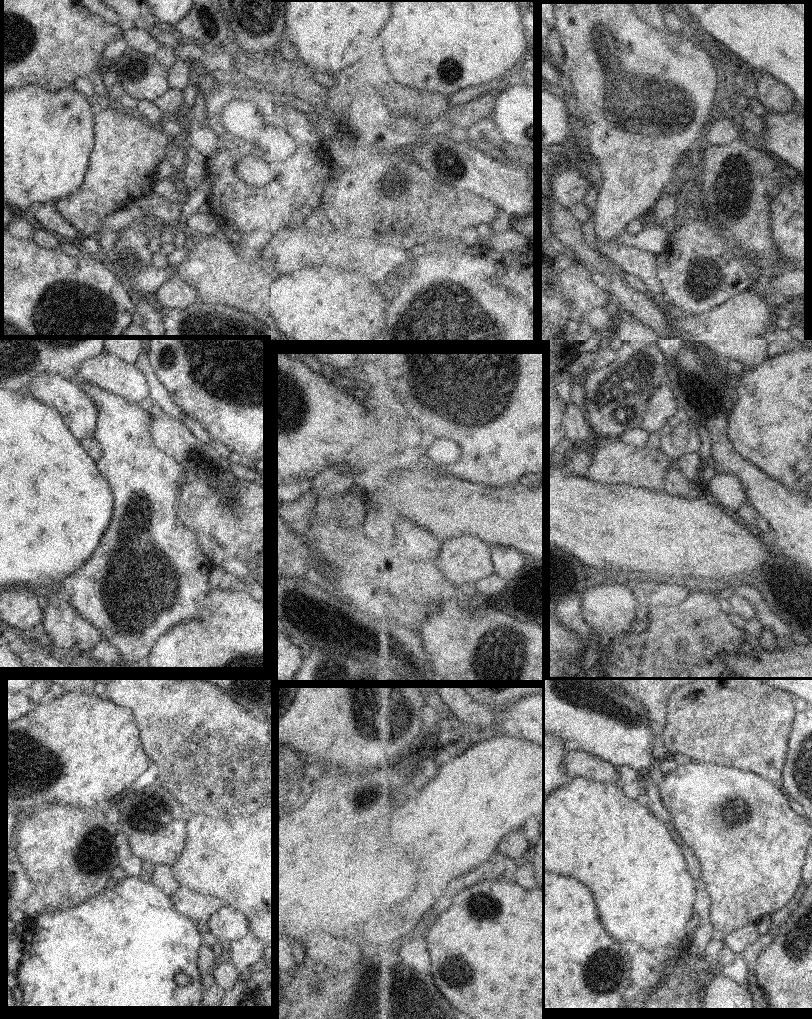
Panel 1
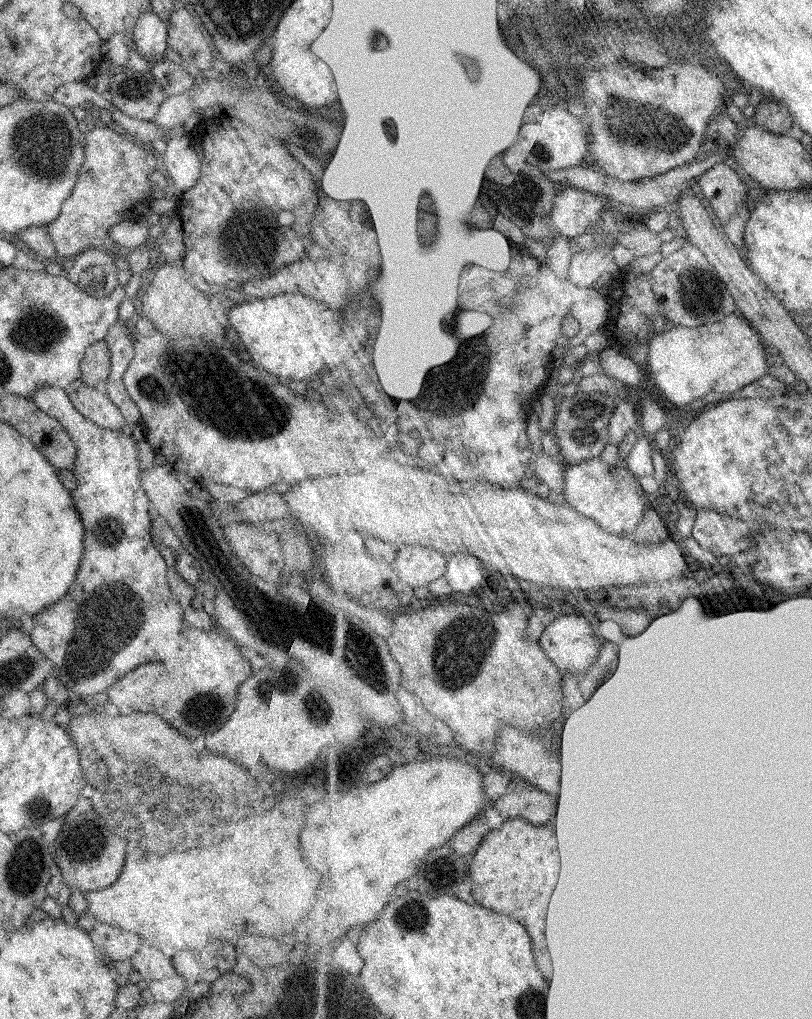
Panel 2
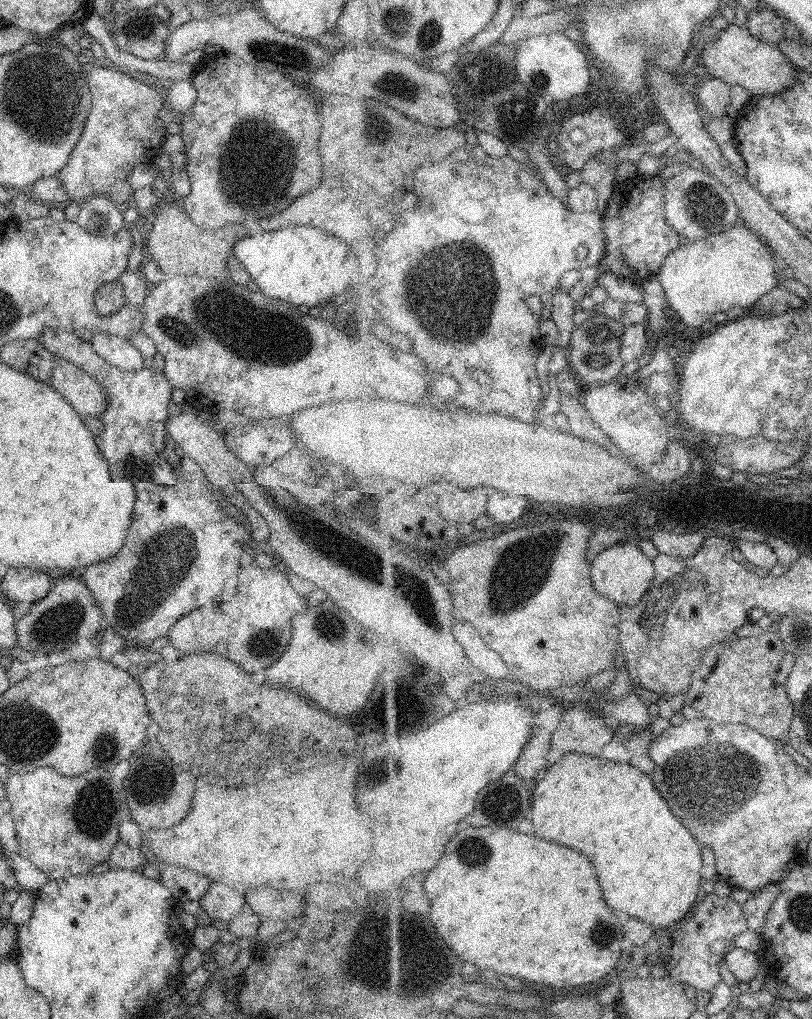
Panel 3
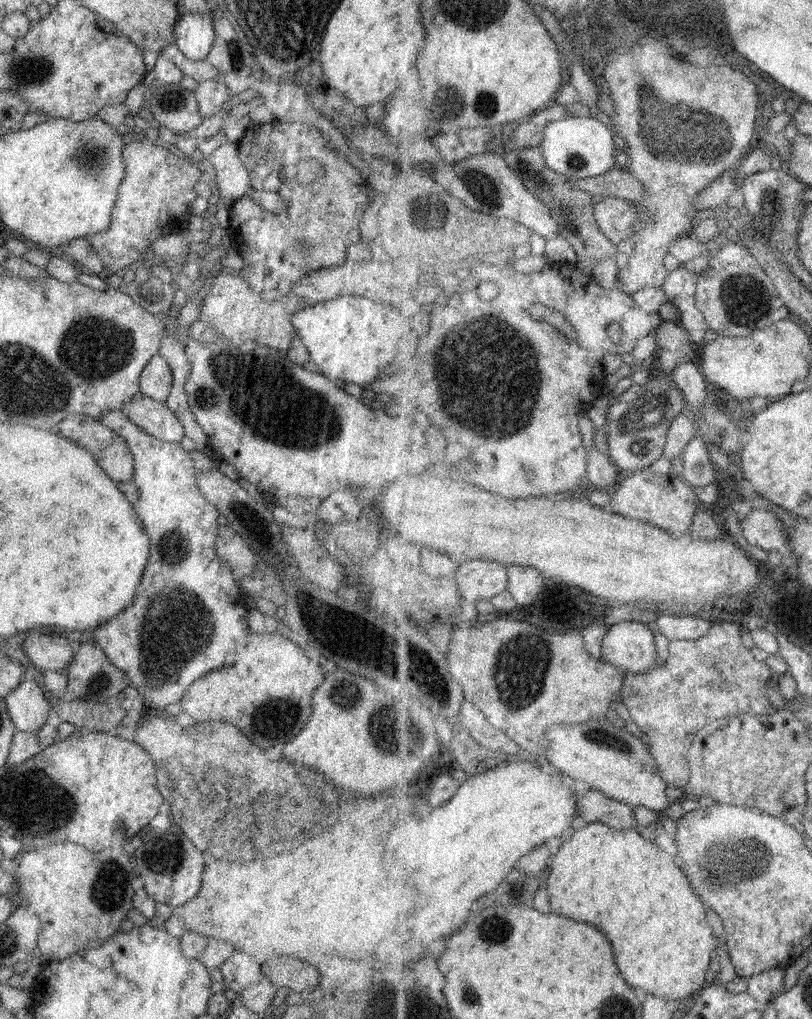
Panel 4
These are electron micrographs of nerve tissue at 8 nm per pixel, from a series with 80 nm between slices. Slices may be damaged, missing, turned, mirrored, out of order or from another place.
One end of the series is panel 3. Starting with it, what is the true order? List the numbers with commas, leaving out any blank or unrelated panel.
3, 2, 4, 1

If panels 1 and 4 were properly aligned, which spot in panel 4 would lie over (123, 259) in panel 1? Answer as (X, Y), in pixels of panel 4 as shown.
(148, 291)

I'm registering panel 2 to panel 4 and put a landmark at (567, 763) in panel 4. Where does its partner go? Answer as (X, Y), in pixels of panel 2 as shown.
(498, 751)

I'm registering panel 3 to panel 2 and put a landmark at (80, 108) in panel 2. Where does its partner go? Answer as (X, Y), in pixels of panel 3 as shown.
(78, 51)

